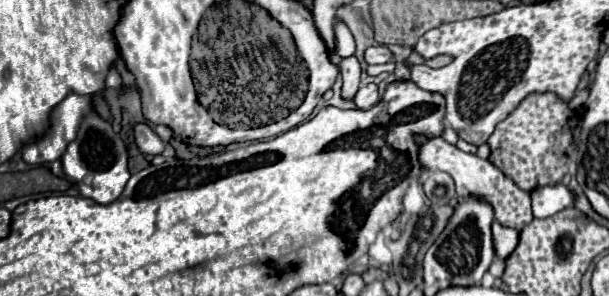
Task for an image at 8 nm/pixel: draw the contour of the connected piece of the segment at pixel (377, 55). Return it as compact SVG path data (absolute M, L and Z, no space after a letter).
M372 46L364 54L368 64L386 64L394 58L394 54L388 50L388 46Z

